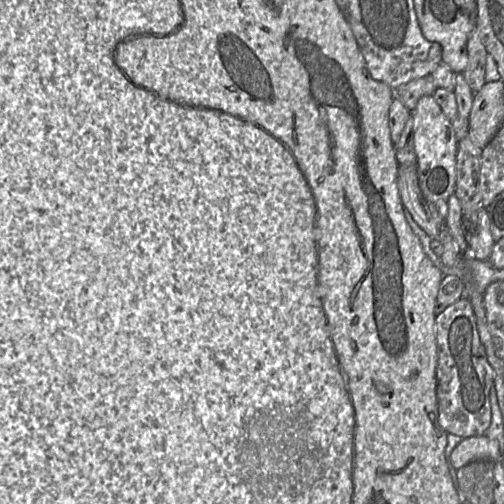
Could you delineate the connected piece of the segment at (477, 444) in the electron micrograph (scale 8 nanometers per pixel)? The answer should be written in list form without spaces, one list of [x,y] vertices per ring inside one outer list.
[[[486,435],[464,438],[450,455],[450,463],[455,469],[478,459],[489,460],[493,463],[501,461],[502,452],[498,441]]]

